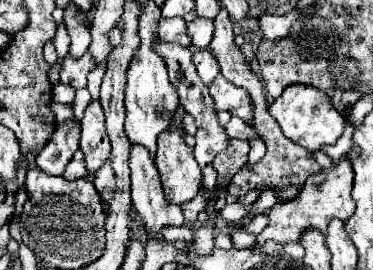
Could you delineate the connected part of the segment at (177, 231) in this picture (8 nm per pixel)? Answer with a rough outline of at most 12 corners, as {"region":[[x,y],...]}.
{"region":[[190,226],[164,228],[166,242],[194,240]]}

